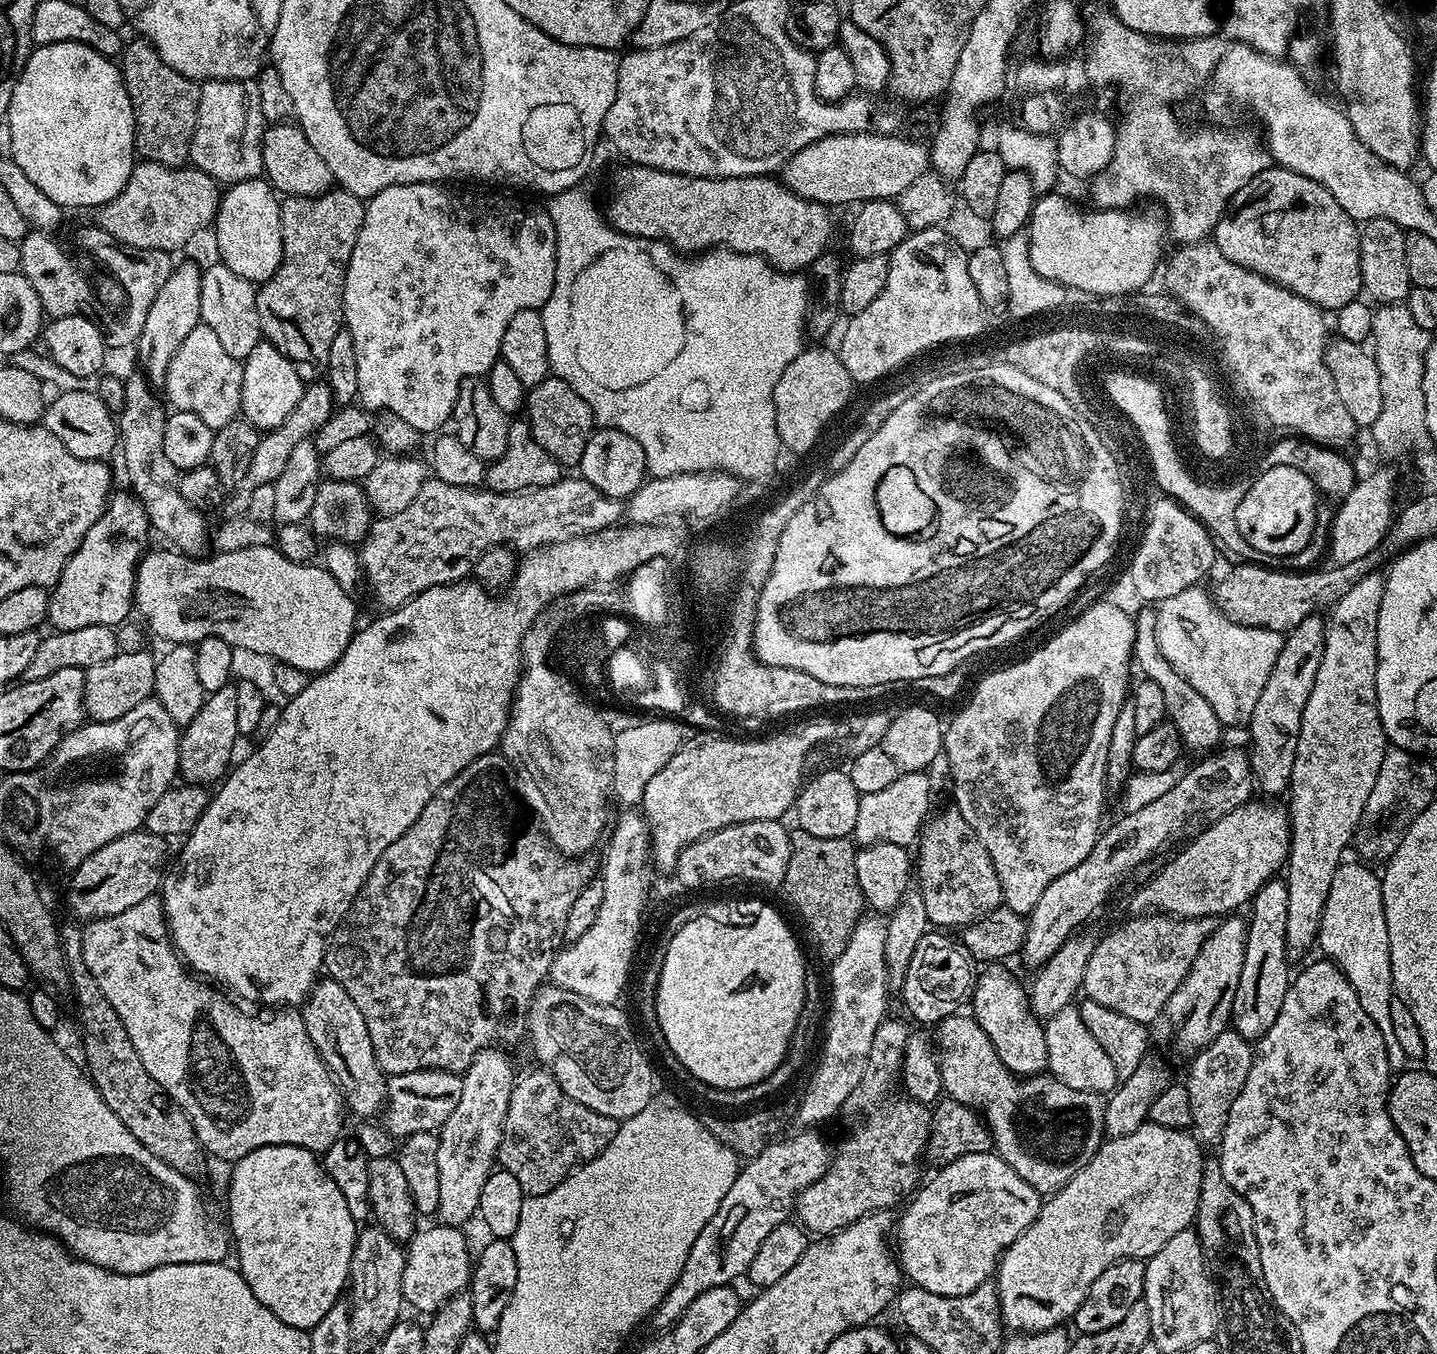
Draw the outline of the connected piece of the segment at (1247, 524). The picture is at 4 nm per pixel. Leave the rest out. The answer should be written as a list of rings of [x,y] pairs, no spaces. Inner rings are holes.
[[[1278,464],[1266,470],[1253,482],[1238,503],[1238,531],[1254,549],[1268,556],[1292,555],[1310,541],[1314,530],[1318,493],[1302,470]]]

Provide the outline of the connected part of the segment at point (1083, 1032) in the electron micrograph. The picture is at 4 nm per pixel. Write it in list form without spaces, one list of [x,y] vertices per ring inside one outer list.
[[[1069,1006],[1058,1010],[1058,1014],[1047,1017],[1044,1024],[1046,1049],[1049,1055],[1047,1071],[1057,1076],[1066,1086],[1074,1086],[1074,1090],[1086,1090],[1108,1094],[1117,1087],[1114,1062],[1110,1062],[1106,1050],[1094,1039],[1094,1034],[1086,1030],[1086,1022],[1082,1022],[1079,1007]]]

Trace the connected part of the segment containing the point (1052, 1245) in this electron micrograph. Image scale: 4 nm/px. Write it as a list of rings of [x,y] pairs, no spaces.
[[[1151,1122],[1138,1126],[1138,1130],[1134,1130],[1132,1134],[1105,1139],[1104,1143],[1100,1145],[1100,1149],[1094,1154],[1094,1158],[1090,1158],[1090,1162],[1086,1162],[1086,1166],[1082,1170],[1078,1170],[1078,1174],[1074,1174],[1074,1178],[1070,1178],[1070,1182],[1066,1182],[1064,1188],[1053,1192],[1041,1203],[1035,1222],[1000,1257],[999,1265],[994,1273],[994,1283],[1000,1294],[1000,1316],[1004,1320],[1005,1329],[1016,1334],[1027,1334],[1045,1332],[1051,1328],[1067,1325],[1067,1320],[1069,1323],[1075,1317],[1078,1306],[1082,1306],[1090,1286],[1094,1286],[1094,1278],[1098,1278],[1098,1274],[1102,1274],[1102,1270],[1106,1270],[1106,1266],[1119,1260],[1143,1260],[1146,1262],[1151,1256],[1158,1254],[1158,1250],[1162,1250],[1162,1246],[1166,1246],[1166,1242],[1170,1242],[1170,1238],[1174,1238],[1174,1234],[1189,1231],[1196,1219],[1198,1198],[1202,1190],[1206,1153],[1200,1147],[1202,1147],[1201,1141],[1191,1131],[1158,1126]]]

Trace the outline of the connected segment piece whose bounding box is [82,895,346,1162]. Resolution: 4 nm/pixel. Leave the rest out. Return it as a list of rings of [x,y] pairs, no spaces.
[[[159,895],[138,902],[138,906],[130,906],[130,910],[122,910],[122,914],[114,914],[92,922],[96,925],[96,928],[92,928],[92,936],[84,936],[82,942],[86,966],[90,974],[98,978],[98,986],[102,994],[106,994],[106,1002],[110,1002],[118,1018],[122,1018],[122,1026],[126,1026],[126,1034],[130,1034],[130,1042],[134,1044],[138,1058],[146,1066],[147,1073],[162,1086],[165,1094],[172,1100],[179,1101],[190,1115],[200,1144],[209,1157],[217,1156],[220,1160],[235,1162],[246,1154],[250,1154],[250,1150],[283,1144],[302,1146],[306,1150],[322,1154],[333,1142],[340,1139],[342,1135],[340,1127],[344,1124],[344,1112],[346,1113],[346,1100],[331,1070],[324,1064],[314,1042],[310,1040],[303,1015],[299,1011],[272,1010],[269,1011],[272,1012],[269,1016],[247,1016],[242,1009],[235,1008],[234,1005],[228,1003],[227,998],[223,996],[225,993],[219,987],[202,982],[201,977],[189,971],[184,961],[180,959],[180,953],[177,952],[176,945],[172,943],[172,937],[168,935],[168,922],[164,919],[164,906]]]

